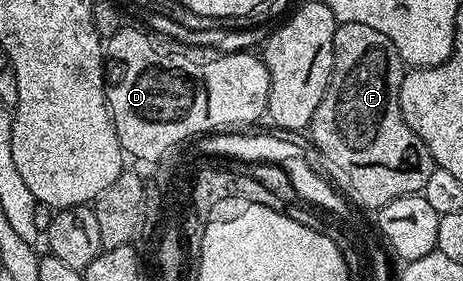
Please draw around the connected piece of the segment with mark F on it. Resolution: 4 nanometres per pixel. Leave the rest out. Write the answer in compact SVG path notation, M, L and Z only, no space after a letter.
M349 22L336 27L333 34L333 70L329 86L311 119L309 139L323 159L330 183L356 209L378 210L402 196L422 193L425 182L429 182L429 174L433 174L437 166L425 142L417 138L401 114L399 91L404 75L403 60L385 34L373 30L373 26L361 26L361 22Z

